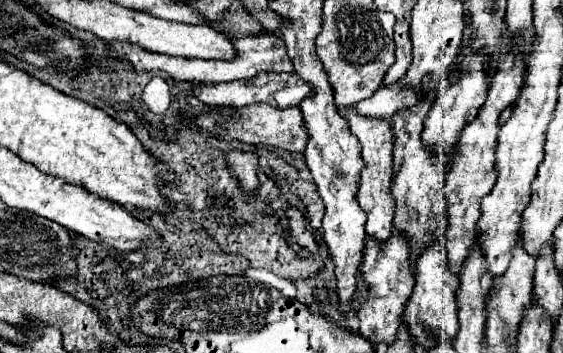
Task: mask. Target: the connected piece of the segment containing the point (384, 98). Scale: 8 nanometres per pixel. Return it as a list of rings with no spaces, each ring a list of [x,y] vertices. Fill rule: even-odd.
[[[395,86],[395,88],[383,88],[375,96],[361,100],[355,106],[355,110],[363,116],[391,120],[397,110],[411,108],[413,104],[417,104],[417,100],[419,100],[419,92],[415,92],[413,88]]]

